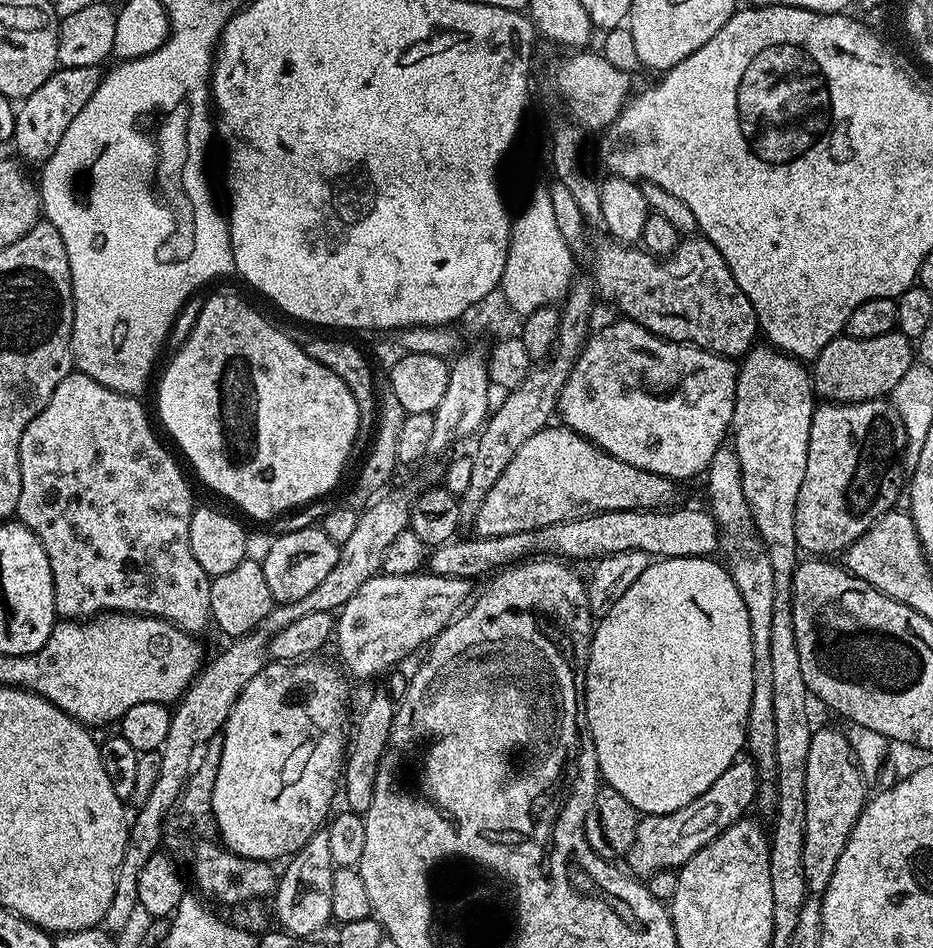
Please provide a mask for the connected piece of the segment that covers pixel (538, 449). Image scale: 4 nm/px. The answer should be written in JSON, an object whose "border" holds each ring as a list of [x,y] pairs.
{"border":[[[549,426],[538,430],[522,446],[506,470],[502,470],[502,478],[490,486],[490,494],[482,502],[478,510],[474,528],[481,536],[505,536],[545,528],[551,524],[560,524],[564,520],[576,520],[579,516],[591,516],[594,512],[634,512],[637,510],[660,510],[671,505],[674,481],[646,470],[638,470],[618,458],[601,452],[591,440],[585,440],[578,433],[563,426]]]}

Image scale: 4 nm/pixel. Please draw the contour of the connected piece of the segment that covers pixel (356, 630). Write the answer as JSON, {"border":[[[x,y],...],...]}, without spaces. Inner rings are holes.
{"border":[[[427,570],[401,576],[383,574],[372,576],[366,582],[362,582],[362,586],[358,586],[356,593],[344,603],[344,607],[339,609],[338,615],[335,617],[334,645],[336,644],[337,650],[340,651],[341,661],[339,660],[339,663],[349,673],[352,671],[360,680],[368,680],[371,676],[378,675],[379,672],[387,673],[389,670],[395,669],[399,665],[396,663],[407,652],[412,652],[415,648],[420,647],[423,649],[456,619],[458,613],[469,603],[470,597],[473,595],[472,586],[474,586],[472,580],[439,576]]]}

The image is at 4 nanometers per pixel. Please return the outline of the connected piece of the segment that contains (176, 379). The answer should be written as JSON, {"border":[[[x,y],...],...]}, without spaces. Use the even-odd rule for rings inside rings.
{"border":[[[212,296],[200,308],[200,313],[196,316],[196,321],[192,324],[192,329],[188,332],[188,337],[184,340],[184,345],[176,352],[176,357],[168,364],[168,369],[164,372],[164,377],[160,380],[160,389],[156,392],[156,408],[160,411],[160,420],[164,423],[164,428],[170,435],[176,439],[178,447],[184,451],[186,459],[192,463],[192,468],[217,492],[220,496],[225,496],[228,500],[233,500],[242,511],[248,516],[253,516],[256,520],[268,520],[271,516],[276,516],[279,512],[284,512],[287,508],[296,508],[299,504],[304,504],[307,500],[316,500],[319,496],[324,496],[336,483],[340,480],[340,475],[345,475],[346,465],[352,455],[352,443],[356,441],[358,434],[358,402],[354,402],[354,394],[350,394],[350,386],[346,386],[346,382],[342,382],[342,378],[338,378],[338,374],[334,374],[334,370],[330,370],[326,366],[322,366],[322,362],[314,362],[314,358],[310,358],[310,354],[304,352],[303,347],[296,345],[288,337],[287,331],[283,327],[275,328],[270,321],[264,316],[259,316],[254,309],[248,304],[243,304],[240,300],[235,300],[232,296]]]}

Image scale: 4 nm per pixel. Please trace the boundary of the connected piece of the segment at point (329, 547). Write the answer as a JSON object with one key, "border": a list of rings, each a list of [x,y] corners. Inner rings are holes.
{"border":[[[323,527],[296,528],[293,532],[282,533],[269,546],[268,553],[262,556],[264,573],[266,574],[266,586],[270,586],[273,601],[276,604],[289,604],[306,598],[306,594],[310,594],[310,590],[314,590],[314,586],[318,586],[318,582],[322,582],[322,578],[326,578],[326,574],[330,574],[330,570],[334,570],[334,562],[338,562],[339,557],[340,549],[338,545],[324,533]]]}

